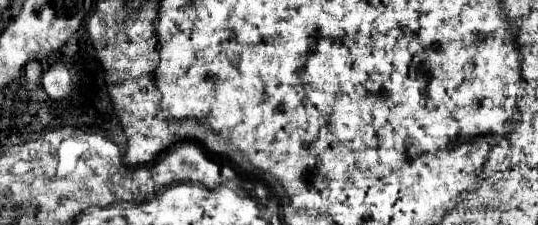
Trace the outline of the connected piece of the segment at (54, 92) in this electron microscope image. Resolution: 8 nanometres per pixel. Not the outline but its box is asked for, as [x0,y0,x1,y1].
[43,64,73,100]

